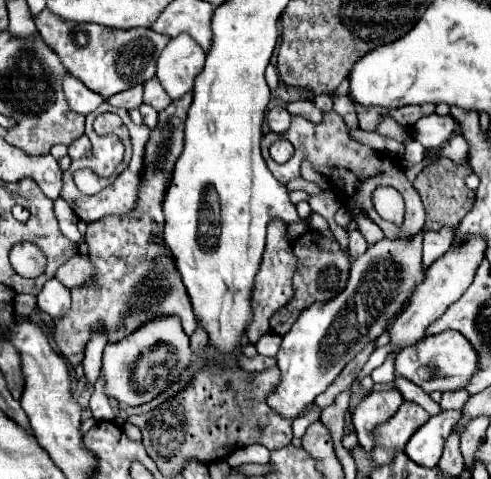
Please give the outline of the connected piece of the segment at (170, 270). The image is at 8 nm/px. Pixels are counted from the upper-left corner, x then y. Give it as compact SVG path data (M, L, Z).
M192 92L172 100L172 104L158 114L158 124L150 132L150 140L144 150L144 170L136 208L128 214L110 214L88 224L88 232L84 236L88 242L88 258L96 268L96 276L88 284L72 288L72 310L68 316L56 320L54 334L62 356L72 366L82 364L94 326L102 326L110 344L132 334L140 328L140 324L146 324L146 320L154 320L156 316L178 316L188 336L196 330L196 318L192 314L192 304L182 284L182 276L176 268L174 256L168 254L168 248L160 238L164 228L162 200L172 168L184 146L184 122L190 104Z

